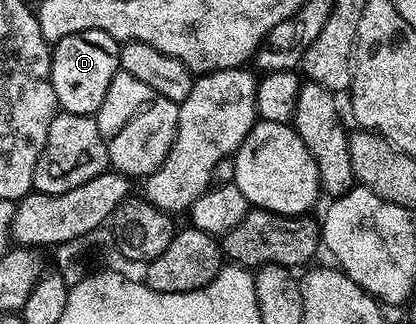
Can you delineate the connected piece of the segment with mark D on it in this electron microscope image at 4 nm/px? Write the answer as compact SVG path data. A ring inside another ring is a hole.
M102 31L71 33L60 39L51 51L53 64L49 74L58 108L71 115L96 116L111 81L117 76L120 52L118 40Z

